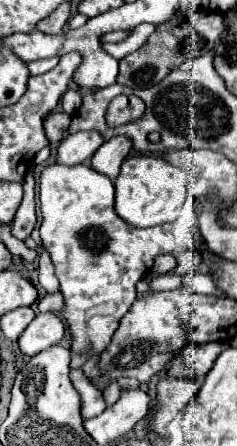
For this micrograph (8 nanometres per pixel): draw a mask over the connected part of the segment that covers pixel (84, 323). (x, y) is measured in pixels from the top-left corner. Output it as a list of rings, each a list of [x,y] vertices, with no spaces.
[[[51,164],[41,172],[39,178],[39,208],[41,208],[41,226],[39,234],[43,240],[43,248],[51,256],[51,262],[55,264],[55,274],[59,278],[59,290],[65,298],[61,316],[69,326],[71,332],[71,352],[85,354],[87,362],[81,366],[85,378],[89,382],[107,382],[103,378],[103,372],[99,370],[99,354],[109,346],[121,318],[131,308],[137,290],[135,284],[151,272],[153,260],[159,254],[169,254],[175,250],[173,234],[169,232],[169,226],[153,226],[153,228],[135,228],[123,222],[113,212],[113,182],[93,170],[89,164],[79,166],[63,166],[63,164]]]

